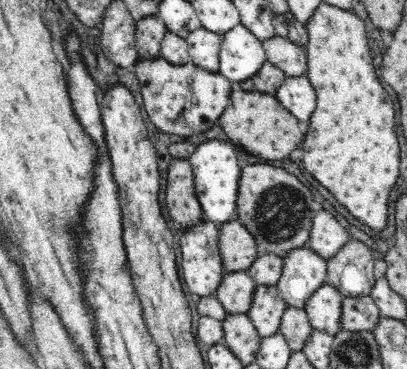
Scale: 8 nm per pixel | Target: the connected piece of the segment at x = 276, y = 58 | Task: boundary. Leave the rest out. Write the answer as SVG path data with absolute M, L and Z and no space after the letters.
M277 35L262 42L262 46L266 59L284 71L286 77L306 74L308 63L305 47Z

